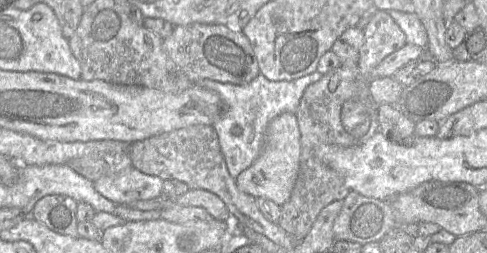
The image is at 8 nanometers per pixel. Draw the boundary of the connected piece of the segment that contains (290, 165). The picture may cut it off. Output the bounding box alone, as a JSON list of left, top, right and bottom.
[236,113,301,206]

